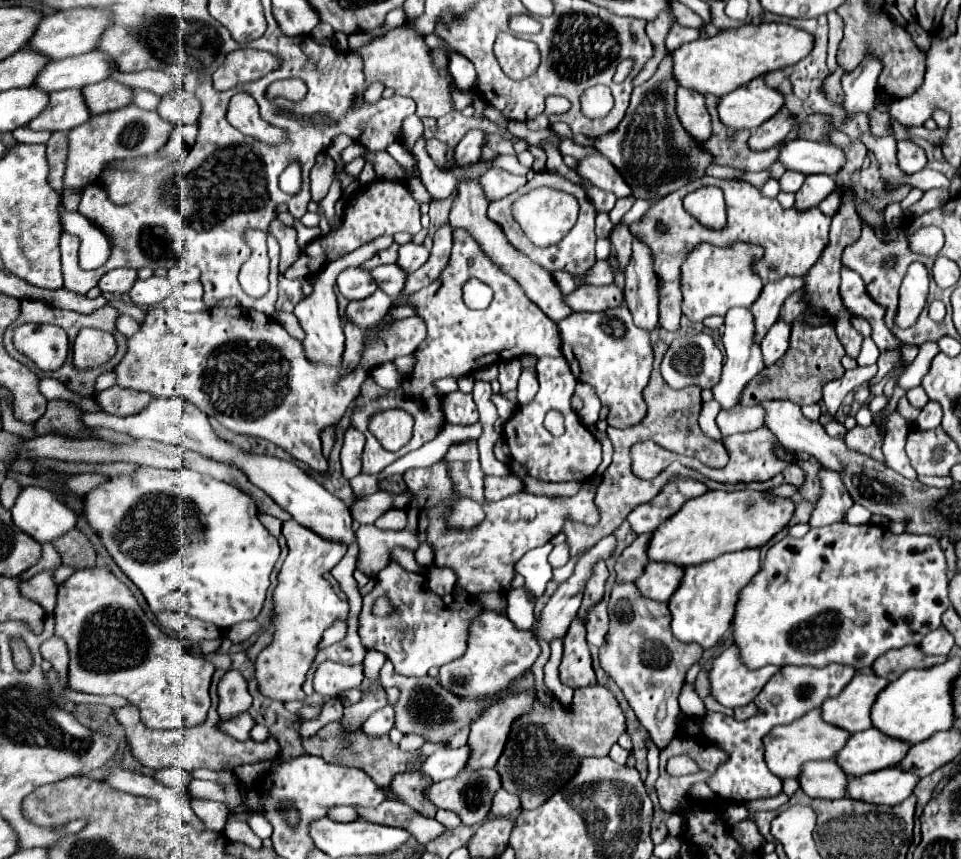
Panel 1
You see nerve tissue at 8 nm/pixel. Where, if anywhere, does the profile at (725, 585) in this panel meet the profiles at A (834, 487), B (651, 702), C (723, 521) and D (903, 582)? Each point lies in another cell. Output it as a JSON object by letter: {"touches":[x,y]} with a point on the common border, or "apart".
{"A":"apart","B":{"touches":[676,637]},"C":{"touches":[722,554]},"D":{"touches":[739,593]}}

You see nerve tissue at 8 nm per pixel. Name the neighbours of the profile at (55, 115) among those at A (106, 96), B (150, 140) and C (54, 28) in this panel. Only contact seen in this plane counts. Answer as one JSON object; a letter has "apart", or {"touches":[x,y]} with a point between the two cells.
{"A":{"touches":[85,102]},"B":{"touches":[80,124]},"C":"apart"}

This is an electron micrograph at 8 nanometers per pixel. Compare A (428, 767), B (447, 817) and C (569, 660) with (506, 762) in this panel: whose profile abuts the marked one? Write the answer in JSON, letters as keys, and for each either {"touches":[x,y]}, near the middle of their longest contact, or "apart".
{"A":"apart","B":"apart","C":{"touches":[584,686]}}

